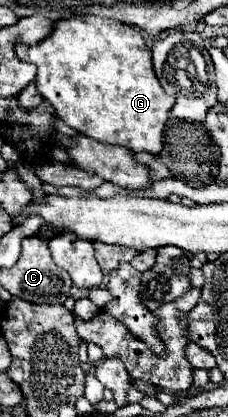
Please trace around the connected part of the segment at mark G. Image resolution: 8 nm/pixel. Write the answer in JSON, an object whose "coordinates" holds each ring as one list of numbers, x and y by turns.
{"coordinates":[[71,16,55,24,51,36,43,42,25,48,17,46,17,56,23,62,31,62,37,66,37,90,49,100,55,108,55,114,71,128,79,130,79,134,89,136,103,144,117,144,131,152,149,152,159,154,163,148,163,128,169,120,169,110,175,104,175,98,167,96,153,72,151,52,135,26,119,24,111,18,99,16]]}

